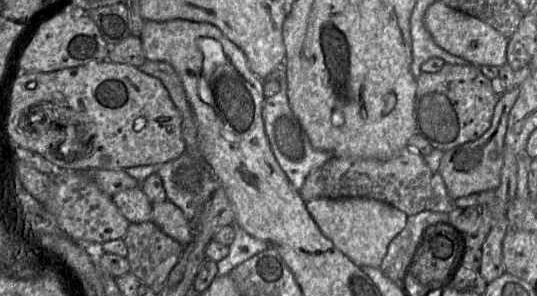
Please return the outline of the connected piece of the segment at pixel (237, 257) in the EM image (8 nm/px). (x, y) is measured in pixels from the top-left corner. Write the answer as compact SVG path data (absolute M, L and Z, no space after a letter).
M233 224L232 228L235 237L229 246L229 254L227 257L216 263L216 276L230 274L238 265L268 248L267 242L250 236L238 224Z

